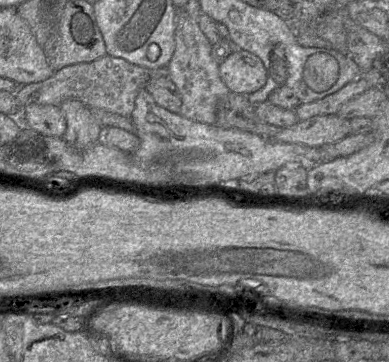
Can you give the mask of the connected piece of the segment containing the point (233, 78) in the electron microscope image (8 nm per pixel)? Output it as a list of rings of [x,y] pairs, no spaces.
[[[240,50],[219,63],[222,81],[230,92],[248,95],[261,89],[267,81],[267,70],[256,55]]]

